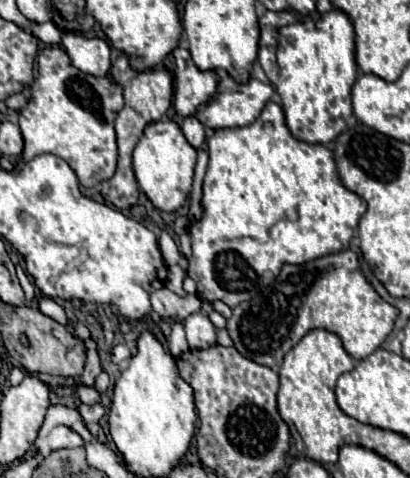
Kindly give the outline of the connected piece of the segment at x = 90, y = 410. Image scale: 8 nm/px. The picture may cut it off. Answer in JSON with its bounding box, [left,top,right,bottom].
[78,403,104,423]

